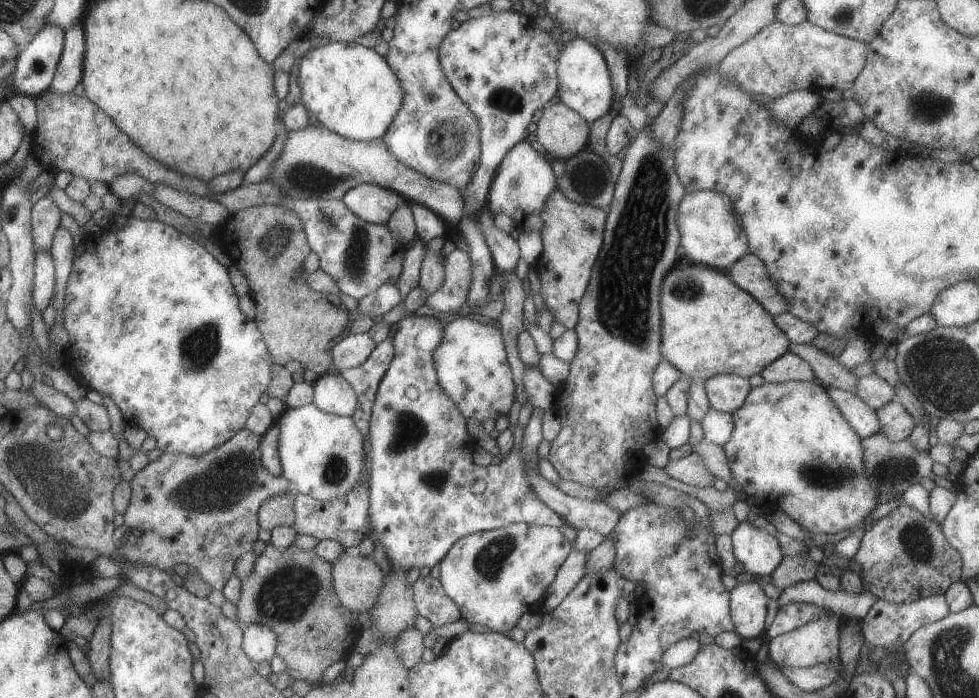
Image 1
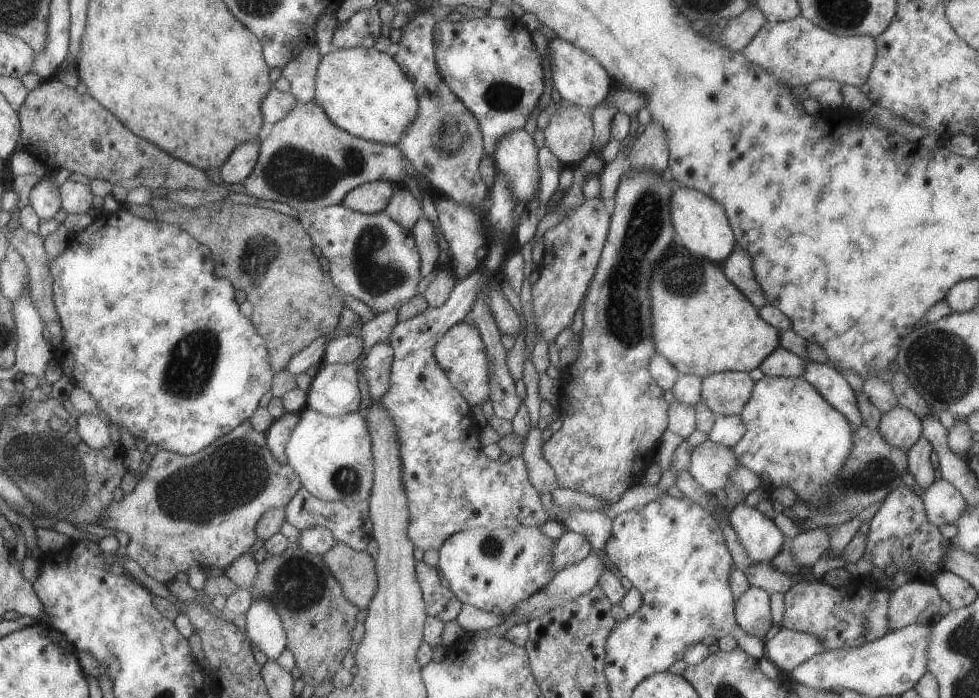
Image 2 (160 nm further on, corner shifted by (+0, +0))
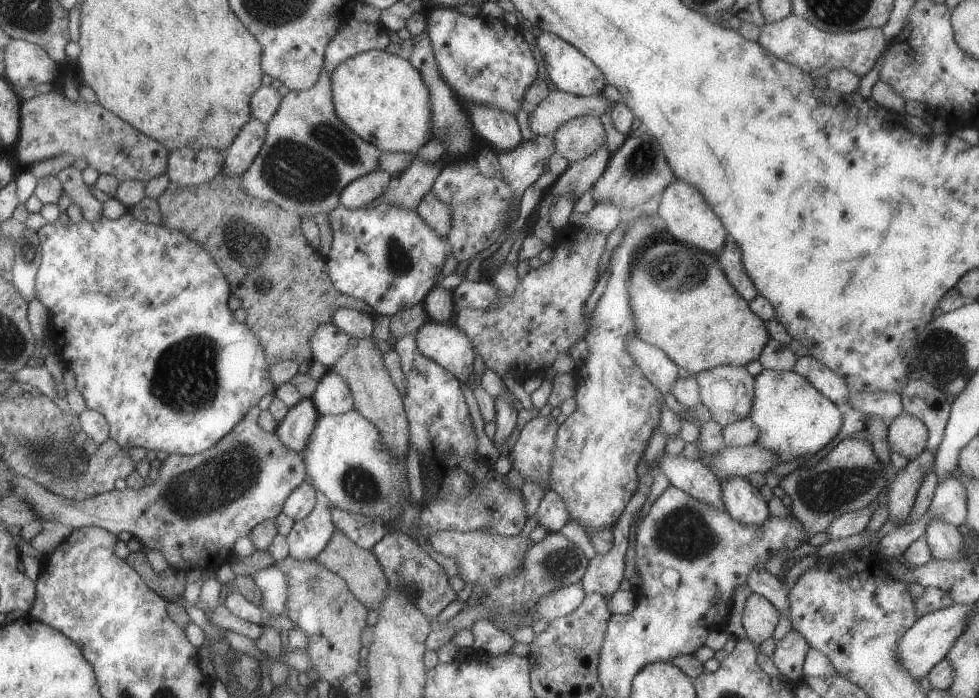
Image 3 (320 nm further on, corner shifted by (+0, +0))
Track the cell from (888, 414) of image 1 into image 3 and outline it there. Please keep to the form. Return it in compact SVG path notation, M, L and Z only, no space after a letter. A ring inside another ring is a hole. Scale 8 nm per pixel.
M902 412L887 422L886 439L890 452L896 452L907 460L914 459L926 450L927 427L917 418Z

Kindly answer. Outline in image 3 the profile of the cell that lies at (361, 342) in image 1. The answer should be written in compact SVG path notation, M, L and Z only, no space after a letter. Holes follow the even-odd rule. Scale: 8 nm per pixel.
M331 321L317 325L310 336L312 360L329 370L347 348L349 336L341 332Z

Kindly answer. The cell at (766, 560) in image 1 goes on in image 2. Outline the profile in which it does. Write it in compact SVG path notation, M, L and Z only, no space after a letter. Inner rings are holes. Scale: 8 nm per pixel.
M739 503L729 509L728 521L754 563L769 561L782 547L783 534L755 506Z

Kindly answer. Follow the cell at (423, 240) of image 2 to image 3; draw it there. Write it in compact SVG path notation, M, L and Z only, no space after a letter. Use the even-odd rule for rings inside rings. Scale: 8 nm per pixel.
M427 191L418 202L416 211L424 223L428 224L440 237L445 237L452 227L450 208Z

